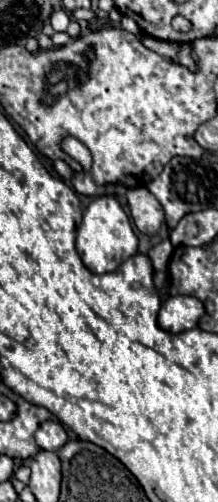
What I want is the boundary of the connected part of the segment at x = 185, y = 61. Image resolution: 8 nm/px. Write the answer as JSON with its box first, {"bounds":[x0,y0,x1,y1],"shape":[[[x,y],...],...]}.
{"bounds":[179,45,197,73],"shape":[[[181,45],[181,53],[179,53],[179,63],[185,65],[191,73],[197,71],[197,63],[191,57],[191,45]]]}

